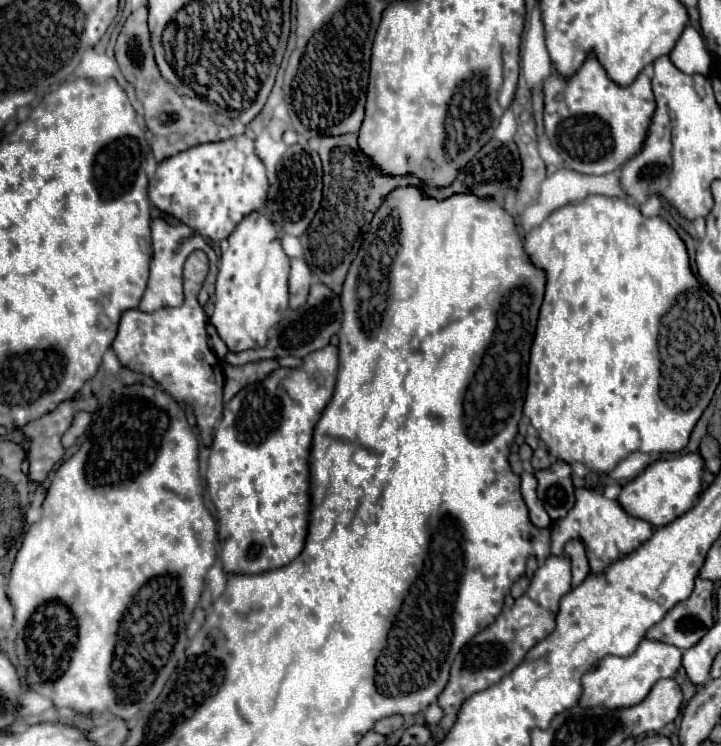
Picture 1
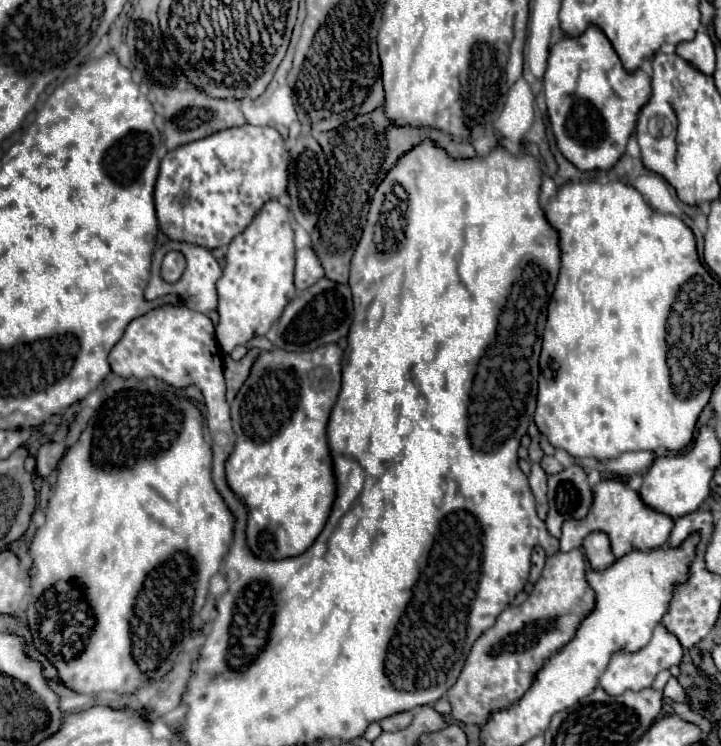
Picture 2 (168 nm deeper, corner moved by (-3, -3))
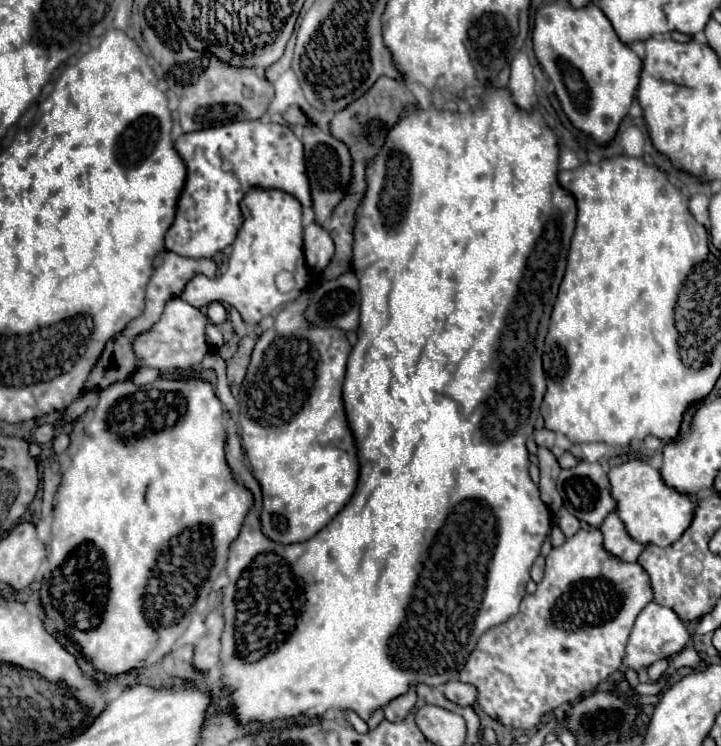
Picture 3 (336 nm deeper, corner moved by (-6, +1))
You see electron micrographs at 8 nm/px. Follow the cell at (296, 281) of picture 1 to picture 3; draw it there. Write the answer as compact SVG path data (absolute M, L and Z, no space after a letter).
M309 224L305 228L305 258L307 258L307 266L315 272L321 272L327 268L327 264L331 262L333 254L335 254L335 246L333 240L329 236L327 230L323 230L319 224Z

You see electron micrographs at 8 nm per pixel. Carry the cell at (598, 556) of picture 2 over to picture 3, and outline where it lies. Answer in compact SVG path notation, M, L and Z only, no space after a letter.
M615 510L607 514L607 520L603 520L601 532L603 532L603 538L605 538L605 542L603 542L605 550L611 552L613 556L617 556L623 562L635 562L639 558L639 554L643 552L643 548L647 546L647 544L635 542L629 536L629 532L625 530L625 526L619 520Z

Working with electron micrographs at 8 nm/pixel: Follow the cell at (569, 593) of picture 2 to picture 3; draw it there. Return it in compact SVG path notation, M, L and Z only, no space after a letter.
M593 526L593 530L579 530L575 536L567 538L563 546L551 550L547 556L545 576L537 584L537 592L523 598L519 614L495 628L489 628L479 638L459 680L469 682L479 690L477 704L491 718L517 730L535 730L555 708L575 702L585 690L595 690L619 670L635 618L651 600L651 580L637 562L627 564L611 556L603 548L599 526Z

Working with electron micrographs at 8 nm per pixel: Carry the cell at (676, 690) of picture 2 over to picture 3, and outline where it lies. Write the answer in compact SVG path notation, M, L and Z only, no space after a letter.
M663 676L657 684L651 684L651 682L647 682L647 684L637 684L637 686L635 686L635 690L637 690L639 694L659 694L659 692L663 690L665 680L667 680L667 676Z

